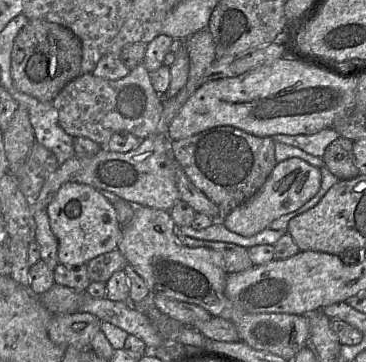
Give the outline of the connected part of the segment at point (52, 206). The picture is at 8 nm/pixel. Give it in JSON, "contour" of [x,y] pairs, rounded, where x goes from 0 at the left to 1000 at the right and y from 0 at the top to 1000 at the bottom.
{"contour":[[[175,506],[126,575],[137,630],[158,663],[161,727],[235,729],[270,704],[314,691],[333,660],[311,569],[243,511]]]}

